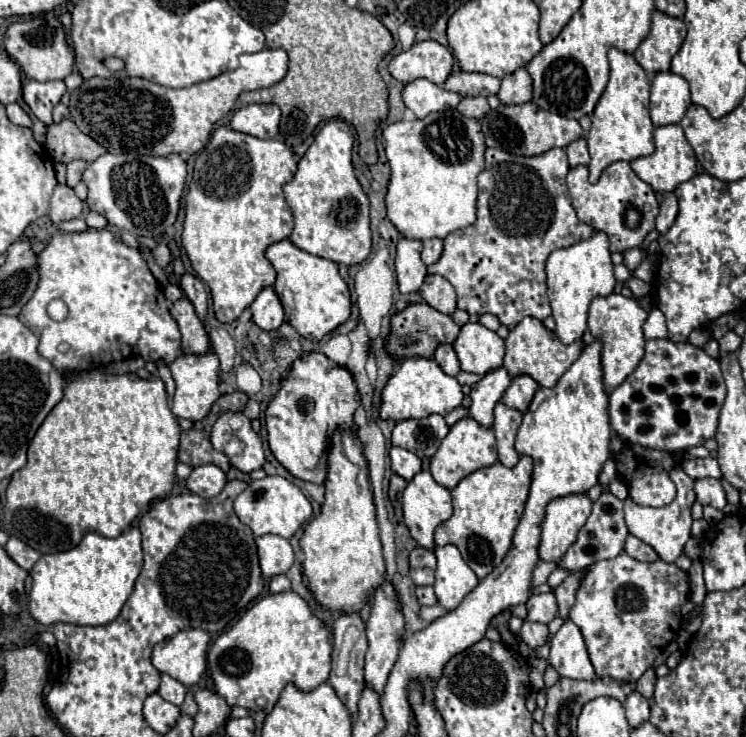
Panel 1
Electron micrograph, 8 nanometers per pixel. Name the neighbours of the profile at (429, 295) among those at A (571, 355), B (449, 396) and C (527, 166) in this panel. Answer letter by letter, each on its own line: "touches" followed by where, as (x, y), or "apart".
A: apart
B: apart
C: touches (449, 284)

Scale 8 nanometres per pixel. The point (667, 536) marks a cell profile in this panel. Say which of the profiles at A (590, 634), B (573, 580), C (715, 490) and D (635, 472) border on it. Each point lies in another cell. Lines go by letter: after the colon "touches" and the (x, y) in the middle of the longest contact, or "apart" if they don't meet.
A: touches (665, 561)
B: apart
C: touches (694, 490)
D: touches (666, 504)

